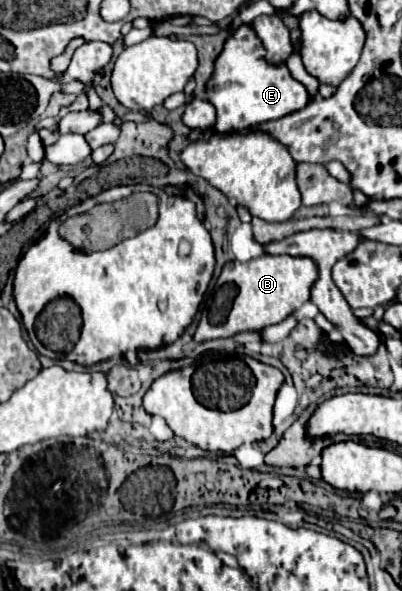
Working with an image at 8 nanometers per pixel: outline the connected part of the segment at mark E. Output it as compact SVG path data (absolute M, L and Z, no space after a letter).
M242 23L224 41L220 55L214 61L214 73L206 83L206 95L216 109L214 129L220 133L274 121L300 111L310 103L308 89L290 75L286 63L272 65L266 61L266 49L250 23Z

